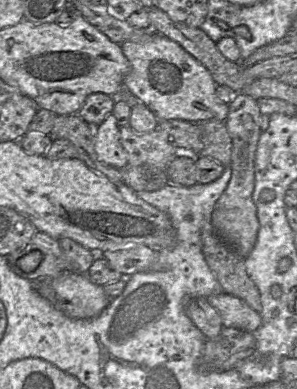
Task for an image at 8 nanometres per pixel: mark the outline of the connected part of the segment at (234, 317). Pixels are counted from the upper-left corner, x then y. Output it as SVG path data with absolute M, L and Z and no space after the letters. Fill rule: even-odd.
M223 292L206 300L218 311L224 327L253 332L262 324L260 314L240 298Z

